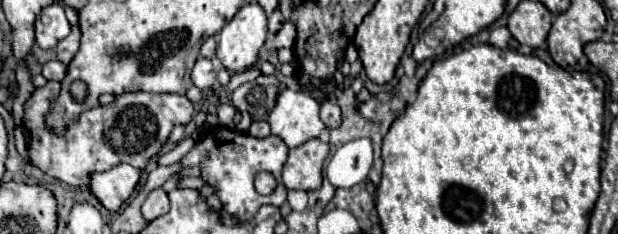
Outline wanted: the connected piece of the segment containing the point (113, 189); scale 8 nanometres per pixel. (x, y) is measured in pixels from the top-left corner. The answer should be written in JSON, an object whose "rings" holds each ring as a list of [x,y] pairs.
{"rings":[[[119,164],[113,170],[91,174],[89,188],[109,212],[117,212],[121,204],[133,194],[139,180],[141,170],[131,164]]]}

